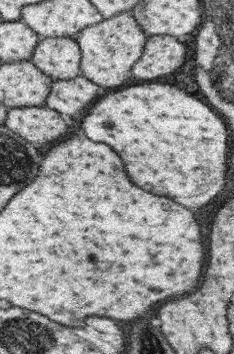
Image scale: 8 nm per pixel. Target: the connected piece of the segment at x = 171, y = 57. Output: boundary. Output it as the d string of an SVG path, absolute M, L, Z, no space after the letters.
M150 35L146 39L144 54L131 68L138 80L154 80L174 74L186 60L186 46L168 35Z

